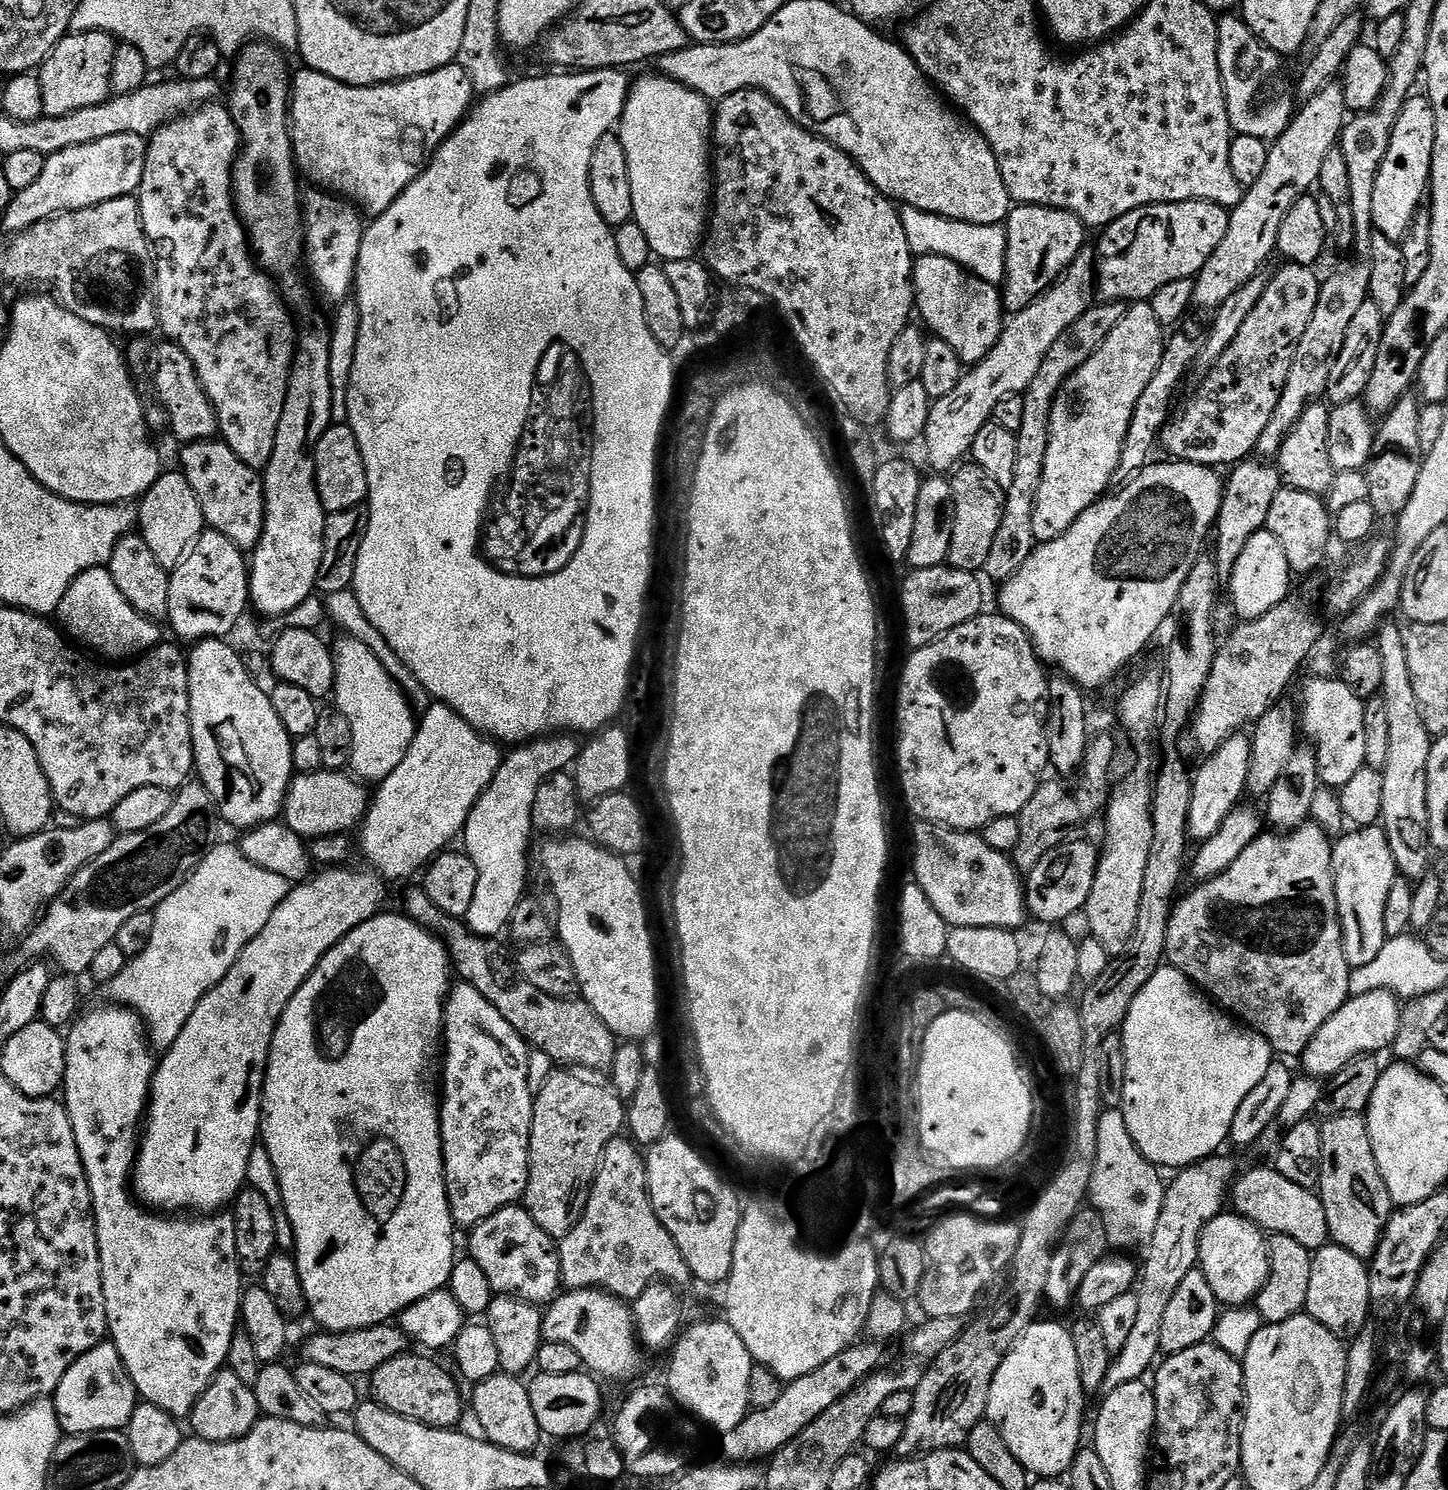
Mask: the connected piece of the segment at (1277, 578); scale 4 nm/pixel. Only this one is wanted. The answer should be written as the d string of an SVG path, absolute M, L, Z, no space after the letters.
M1267 530L1254 534L1246 546L1242 546L1242 554L1232 571L1232 579L1227 581L1226 592L1232 595L1232 608L1240 615L1241 621L1262 618L1274 606L1288 599L1294 573L1286 562L1286 553L1274 534Z

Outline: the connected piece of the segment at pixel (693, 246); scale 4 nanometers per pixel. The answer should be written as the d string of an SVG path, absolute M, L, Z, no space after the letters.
M655 74L656 76L644 76L640 81L633 83L628 89L628 101L624 107L624 112L620 115L618 125L618 135L622 146L626 150L626 158L630 166L630 186L634 194L634 210L632 215L634 222L642 226L642 231L646 233L646 238L650 238L650 246L653 253L661 261L669 260L690 260L701 251L702 241L706 236L706 225L710 220L710 205L714 200L714 141L712 129L714 127L714 108L704 96L699 96L692 92L685 84L678 83L671 76Z

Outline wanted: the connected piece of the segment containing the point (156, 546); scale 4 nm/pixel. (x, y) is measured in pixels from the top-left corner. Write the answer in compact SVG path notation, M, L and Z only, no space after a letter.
M179 470L161 471L154 486L150 486L138 504L138 535L144 539L146 546L150 546L154 558L158 558L158 566L171 570L180 565L205 530L202 506L198 506L194 486L186 482Z

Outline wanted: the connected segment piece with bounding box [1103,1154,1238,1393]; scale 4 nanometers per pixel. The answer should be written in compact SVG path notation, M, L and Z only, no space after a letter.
M1213 1154L1197 1164L1179 1169L1173 1175L1176 1177L1173 1178L1172 1184L1170 1180L1164 1189L1162 1214L1158 1214L1158 1226L1154 1226L1154 1234L1143 1253L1144 1264L1142 1260L1138 1268L1138 1287L1135 1289L1138 1315L1134 1322L1134 1330L1130 1330L1126 1346L1122 1346L1122 1350L1115 1353L1110 1370L1106 1374L1103 1386L1105 1393L1118 1390L1118 1386L1126 1386L1126 1382L1144 1380L1147 1372L1149 1371L1149 1375L1157 1363L1161 1355L1162 1318L1170 1307L1178 1286L1182 1286L1182 1281L1186 1279L1186 1274L1197 1271L1202 1230L1215 1216L1225 1211L1230 1189L1238 1175L1235 1162L1224 1155Z

